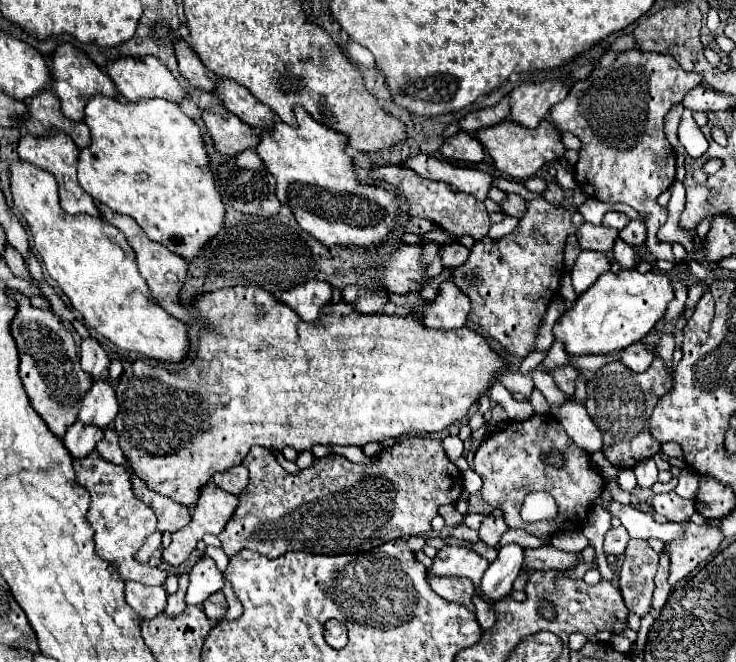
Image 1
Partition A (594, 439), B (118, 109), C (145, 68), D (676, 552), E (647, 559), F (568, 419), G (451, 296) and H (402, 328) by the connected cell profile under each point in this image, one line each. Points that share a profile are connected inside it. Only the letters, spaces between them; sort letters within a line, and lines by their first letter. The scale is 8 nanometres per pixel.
A F
B
C
D
E
G
H

